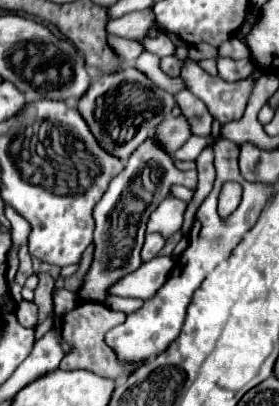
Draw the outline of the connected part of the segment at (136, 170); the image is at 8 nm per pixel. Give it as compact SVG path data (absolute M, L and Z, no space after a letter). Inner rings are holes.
M150 137L130 155L126 161L126 167L122 173L118 173L112 181L104 197L94 209L94 263L86 275L86 281L82 289L78 291L82 299L86 301L104 301L106 289L118 281L120 277L136 271L142 265L140 249L144 245L144 233L146 233L146 221L150 213L170 195L172 185L184 185L184 187L196 187L198 177L196 173L180 171L174 165L174 159L166 149L158 149Z

